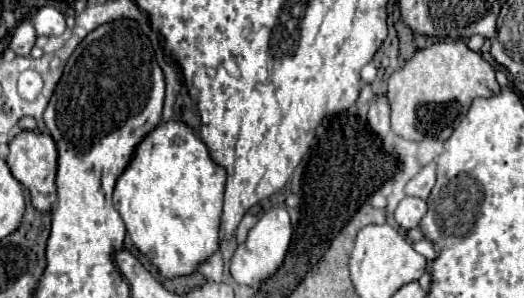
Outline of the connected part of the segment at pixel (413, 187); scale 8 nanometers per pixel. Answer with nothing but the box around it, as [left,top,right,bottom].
[406,163,436,199]

